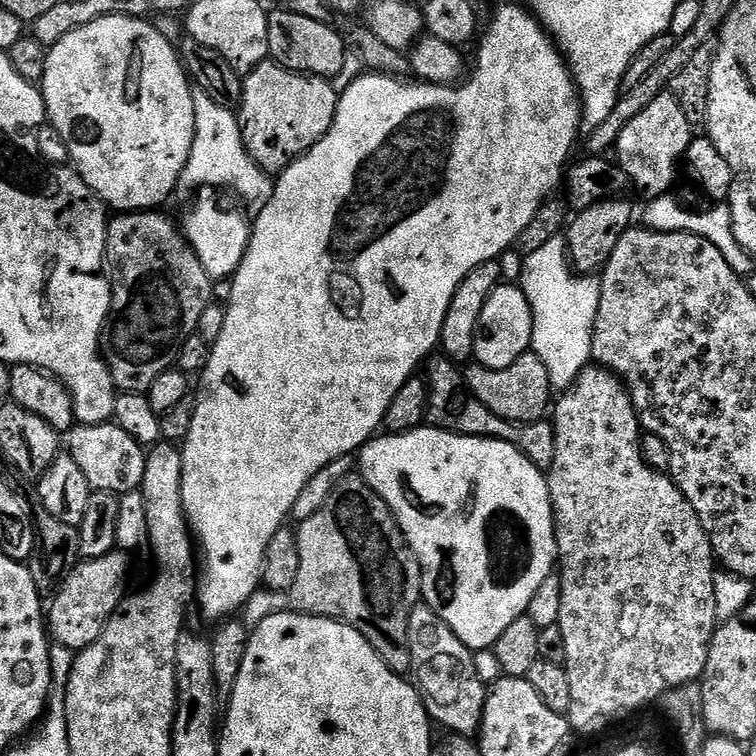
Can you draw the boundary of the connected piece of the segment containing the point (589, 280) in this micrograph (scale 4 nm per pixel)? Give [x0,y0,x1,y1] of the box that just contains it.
[518,235,600,390]

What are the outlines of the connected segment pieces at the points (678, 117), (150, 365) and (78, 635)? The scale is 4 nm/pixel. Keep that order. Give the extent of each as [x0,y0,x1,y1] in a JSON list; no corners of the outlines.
[[616,94,694,202],[100,210,214,393],[46,550,133,650]]

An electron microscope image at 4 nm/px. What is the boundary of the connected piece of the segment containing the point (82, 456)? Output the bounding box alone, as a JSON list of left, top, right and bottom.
[66,422,148,497]

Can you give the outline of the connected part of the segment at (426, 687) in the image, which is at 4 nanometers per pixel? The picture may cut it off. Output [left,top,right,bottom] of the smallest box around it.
[410,604,486,737]

